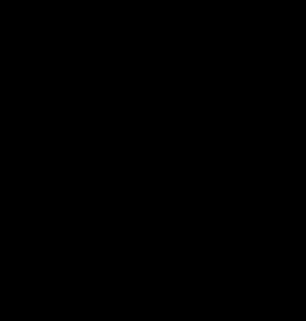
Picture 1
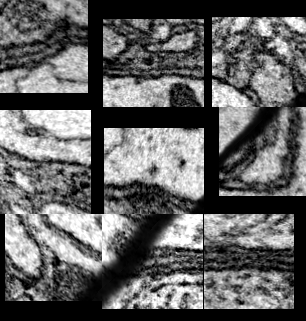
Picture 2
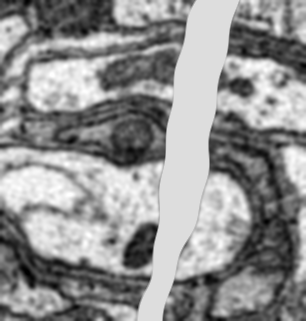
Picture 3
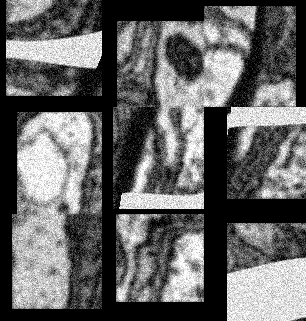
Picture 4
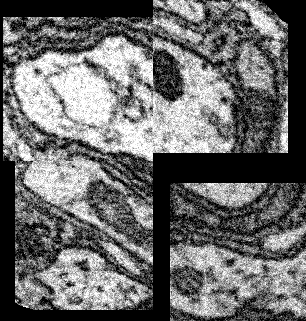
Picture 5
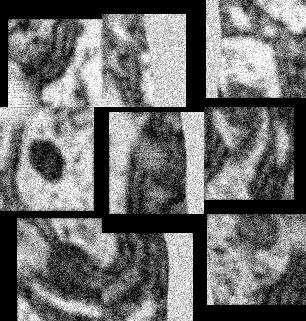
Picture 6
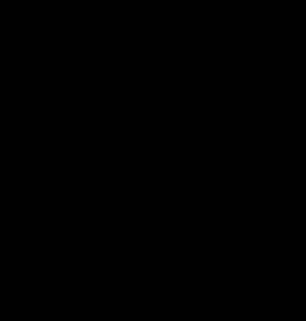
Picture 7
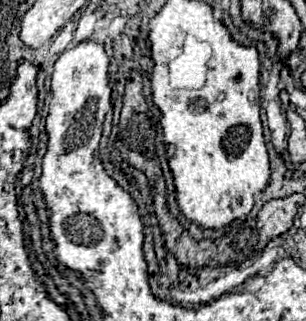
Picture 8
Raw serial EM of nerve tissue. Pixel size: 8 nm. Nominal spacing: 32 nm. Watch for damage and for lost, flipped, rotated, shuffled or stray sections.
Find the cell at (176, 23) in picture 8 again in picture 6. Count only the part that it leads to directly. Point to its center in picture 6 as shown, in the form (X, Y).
(65, 178)

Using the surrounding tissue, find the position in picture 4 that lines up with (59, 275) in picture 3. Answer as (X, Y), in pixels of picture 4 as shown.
(161, 248)

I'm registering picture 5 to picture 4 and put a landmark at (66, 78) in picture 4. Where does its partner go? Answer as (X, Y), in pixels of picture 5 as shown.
(278, 230)

